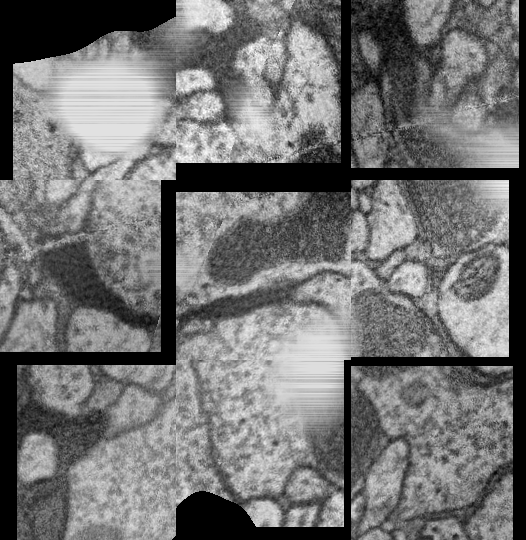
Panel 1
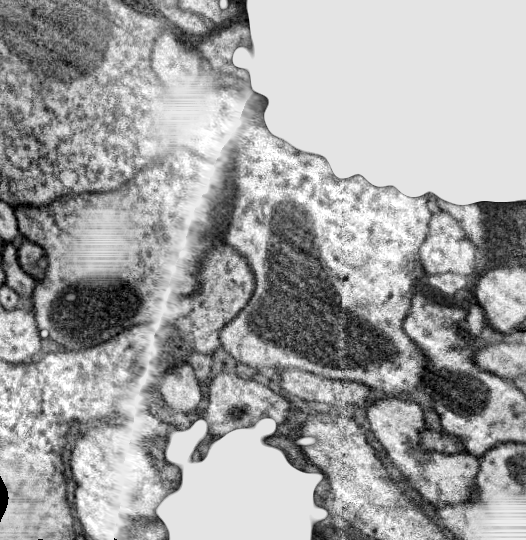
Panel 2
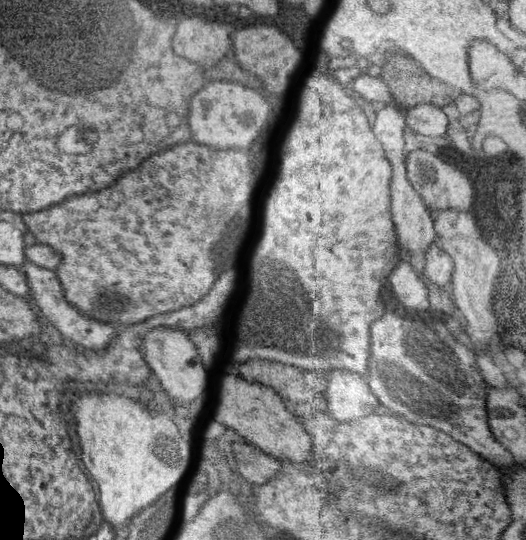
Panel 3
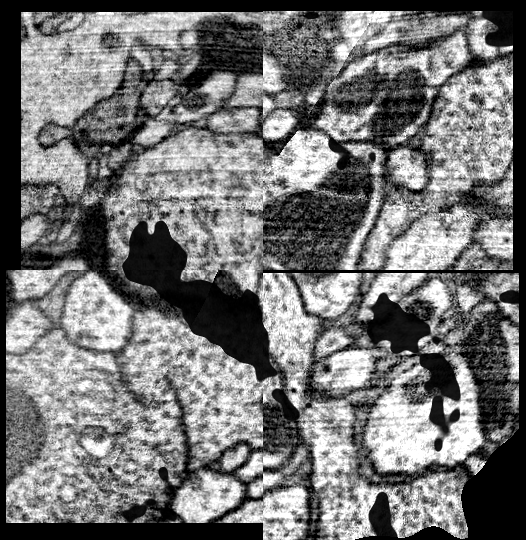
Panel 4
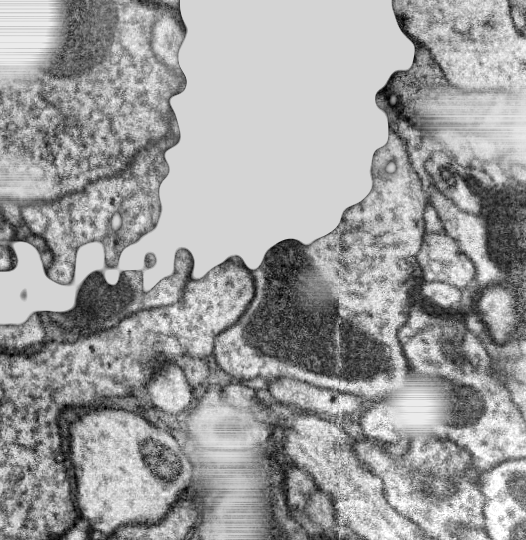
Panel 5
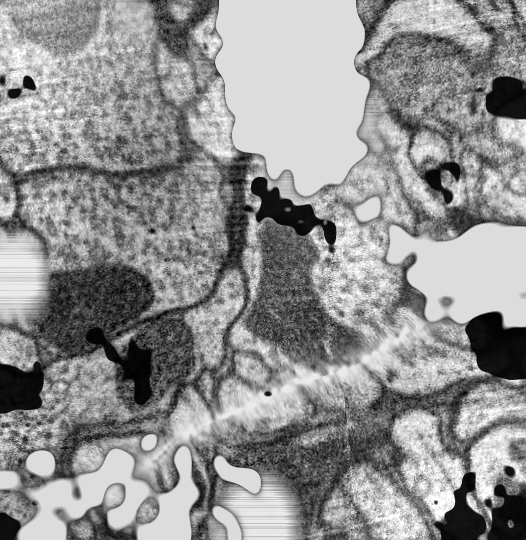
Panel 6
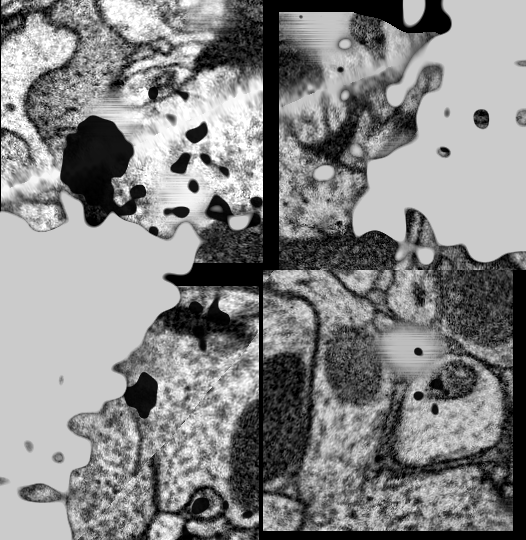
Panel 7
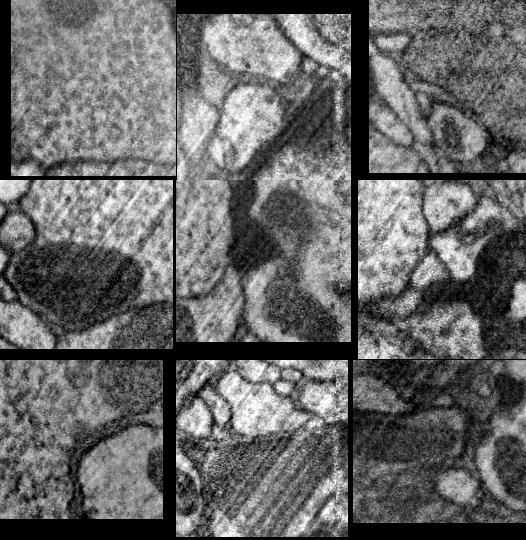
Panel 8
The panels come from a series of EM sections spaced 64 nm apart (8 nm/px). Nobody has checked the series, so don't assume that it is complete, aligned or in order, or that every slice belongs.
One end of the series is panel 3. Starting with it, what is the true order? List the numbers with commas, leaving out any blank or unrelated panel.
3, 4, 5, 2, 7, 6, 1, 8

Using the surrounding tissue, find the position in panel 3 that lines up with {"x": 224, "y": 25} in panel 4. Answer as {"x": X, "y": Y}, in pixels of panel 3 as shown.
{"x": 514, "y": 182}

